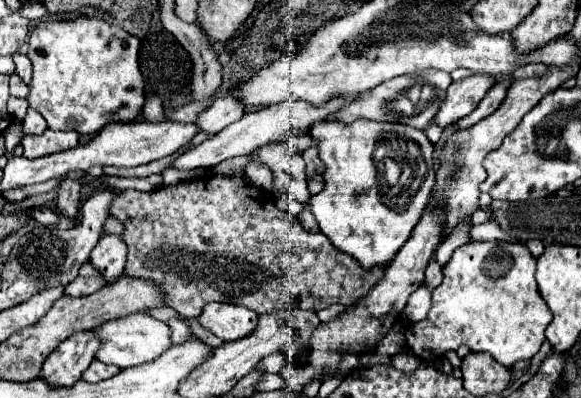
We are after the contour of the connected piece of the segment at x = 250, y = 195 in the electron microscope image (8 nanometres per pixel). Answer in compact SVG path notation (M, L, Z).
M210 175L206 179L164 185L152 193L116 191L110 215L124 223L120 235L128 247L124 273L166 287L166 307L188 319L196 319L202 307L212 301L244 305L258 315L278 307L302 307L304 311L320 311L334 304L348 307L382 279L382 267L362 269L356 259L334 249L326 235L304 231L298 219L278 209L268 197L272 197L268 191L252 187L240 175Z

